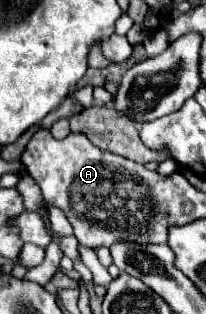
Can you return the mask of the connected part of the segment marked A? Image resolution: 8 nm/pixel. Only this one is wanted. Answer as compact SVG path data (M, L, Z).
M48 129L36 131L22 153L22 167L42 189L42 209L62 209L74 227L74 237L88 249L112 247L118 241L166 243L170 213L164 199L180 181L190 187L182 173L162 177L136 161L94 147L84 133L70 133L58 141Z

